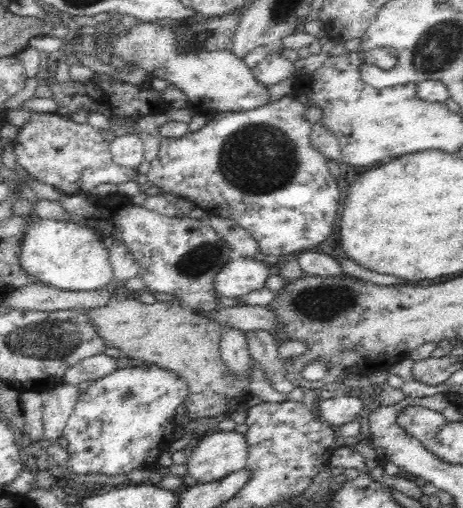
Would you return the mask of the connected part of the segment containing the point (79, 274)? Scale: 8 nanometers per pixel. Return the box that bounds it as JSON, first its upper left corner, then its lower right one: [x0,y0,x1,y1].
[20,220,148,293]

